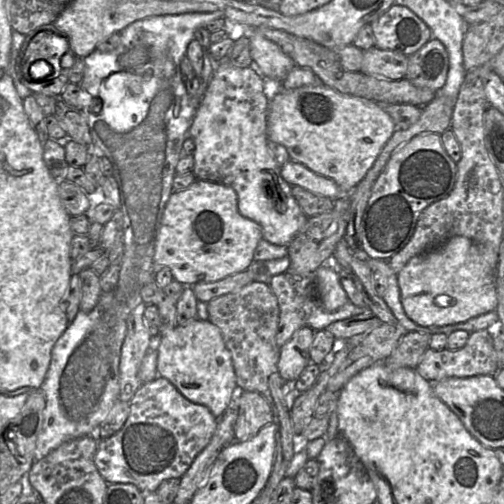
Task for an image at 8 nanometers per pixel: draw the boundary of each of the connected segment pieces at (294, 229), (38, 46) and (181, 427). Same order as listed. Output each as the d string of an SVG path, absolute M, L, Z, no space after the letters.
M226 60L216 61L213 75L192 118L188 131L188 136L193 139L195 144L195 150L193 154L194 158L193 174L195 175L195 178L199 180L220 183L231 187L237 194L238 212L243 217L254 221L261 227L263 239L267 240L271 244L282 245L287 247L291 240L299 232L299 230L304 226L308 217L303 213L297 201L293 197L292 186L283 179L281 175L281 166L279 166L279 164L275 161L268 146L267 119L269 113L269 101L271 100L274 94L275 91L272 91L269 87L266 87L265 78L260 74L260 72L256 69L255 66L241 68L232 65Z
M53 31L38 32L28 44L25 52L18 56L16 71L19 78L28 82L39 81L33 80L30 76L31 64L37 60L45 60L52 67L52 73L46 77L46 80L55 78L63 69L61 58L65 52L71 56L74 55L65 35Z
M160 376L142 384L129 404L129 416L123 427L109 438L98 439L94 463L108 484L131 483L140 491L155 492L164 480L181 478L185 474L195 457L211 440L218 418L207 407L186 399L175 386Z

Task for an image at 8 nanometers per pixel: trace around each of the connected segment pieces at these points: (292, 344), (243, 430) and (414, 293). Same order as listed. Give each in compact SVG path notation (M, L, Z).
M303 326L280 347L277 372L285 382L295 382L309 364L309 349L314 335L315 331L311 327Z
M238 391L238 418L235 424L234 439L245 441L255 436L259 430L273 421L267 400L258 392Z
M455 236L441 245L409 260L397 273L402 307L415 324L441 327L465 322L496 311L496 269L498 252L463 236Z

